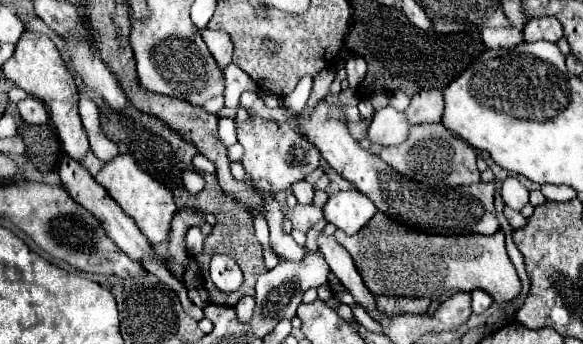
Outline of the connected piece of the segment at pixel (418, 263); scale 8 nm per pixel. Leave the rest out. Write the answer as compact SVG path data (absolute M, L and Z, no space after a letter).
M376 212L374 218L354 236L336 232L336 240L354 258L356 270L372 294L426 296L438 298L444 290L484 290L494 302L508 302L520 294L522 282L504 246L504 232L492 236L434 236L406 228Z

